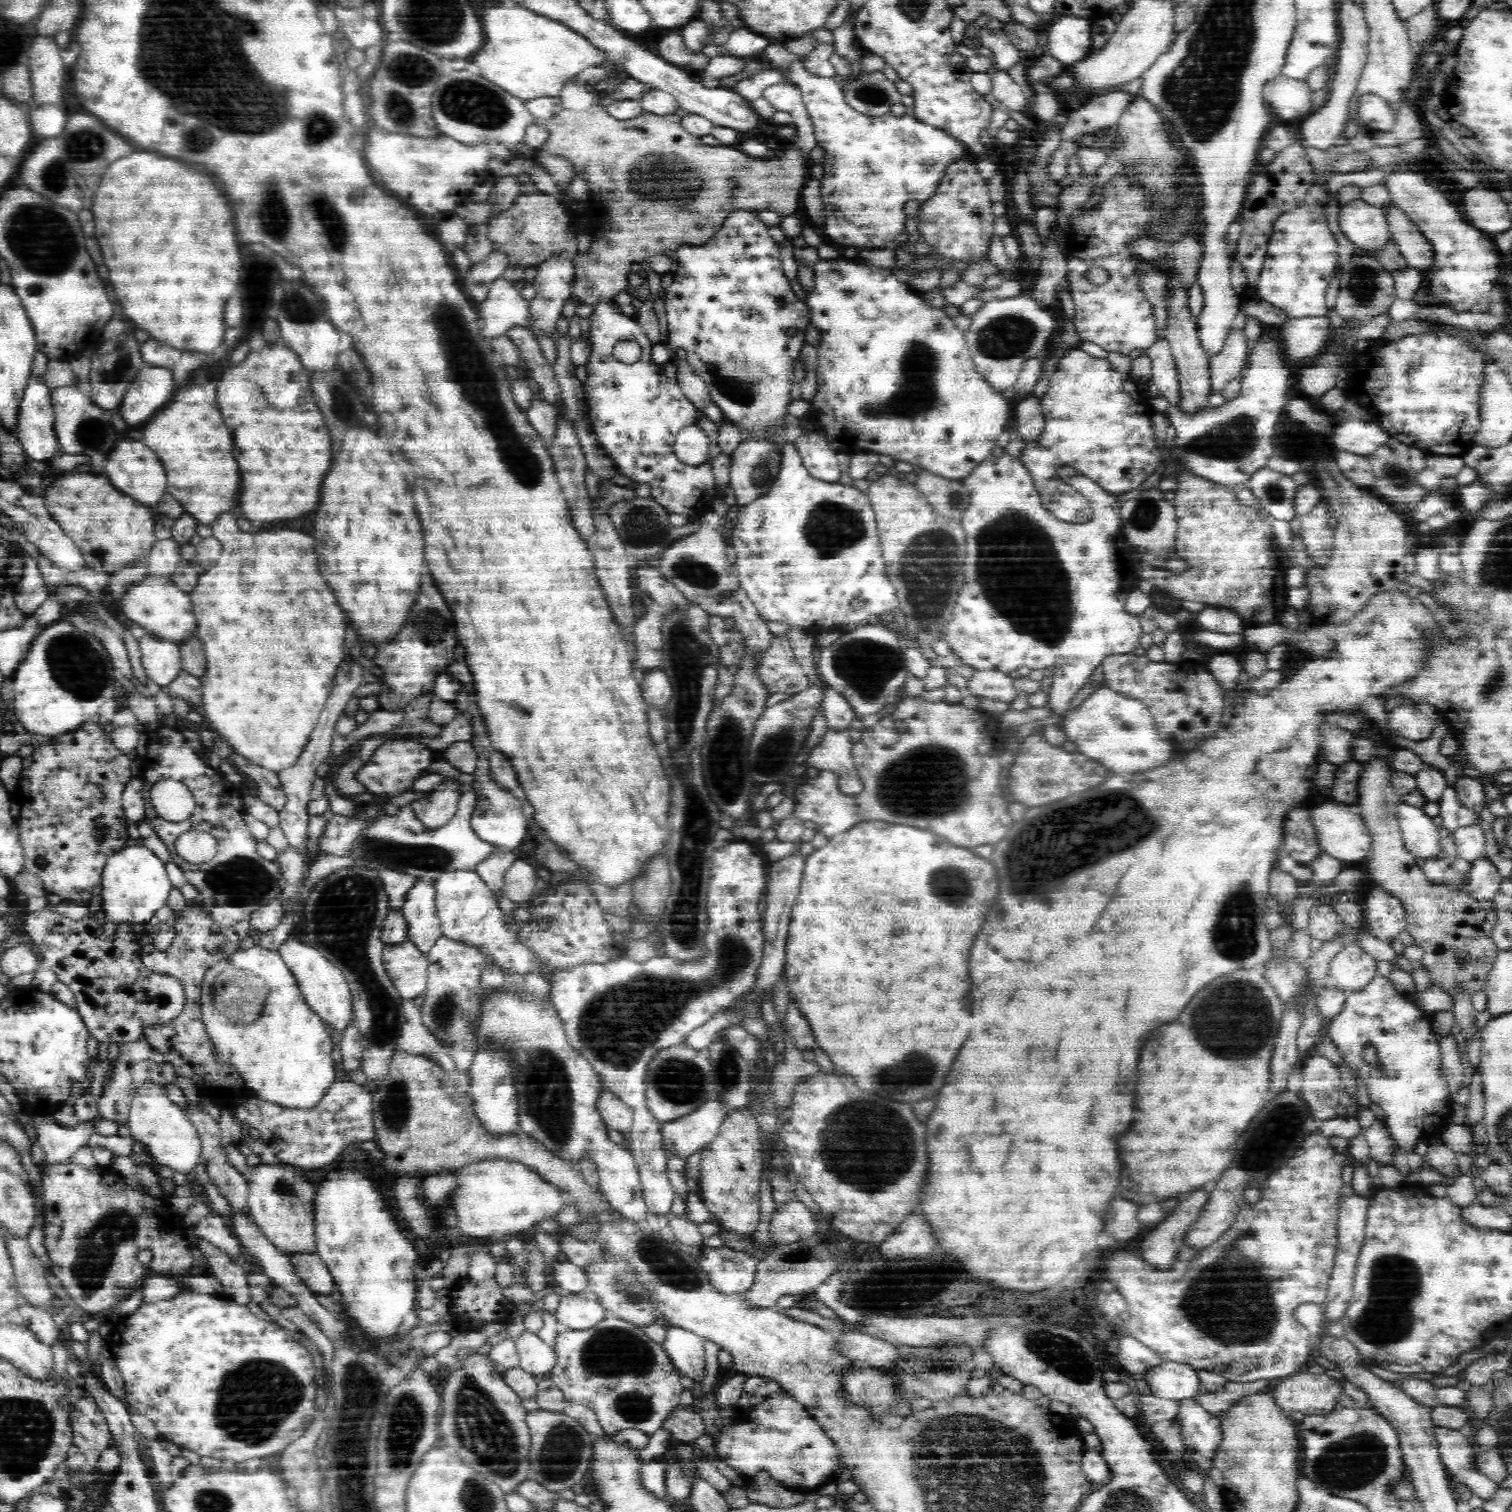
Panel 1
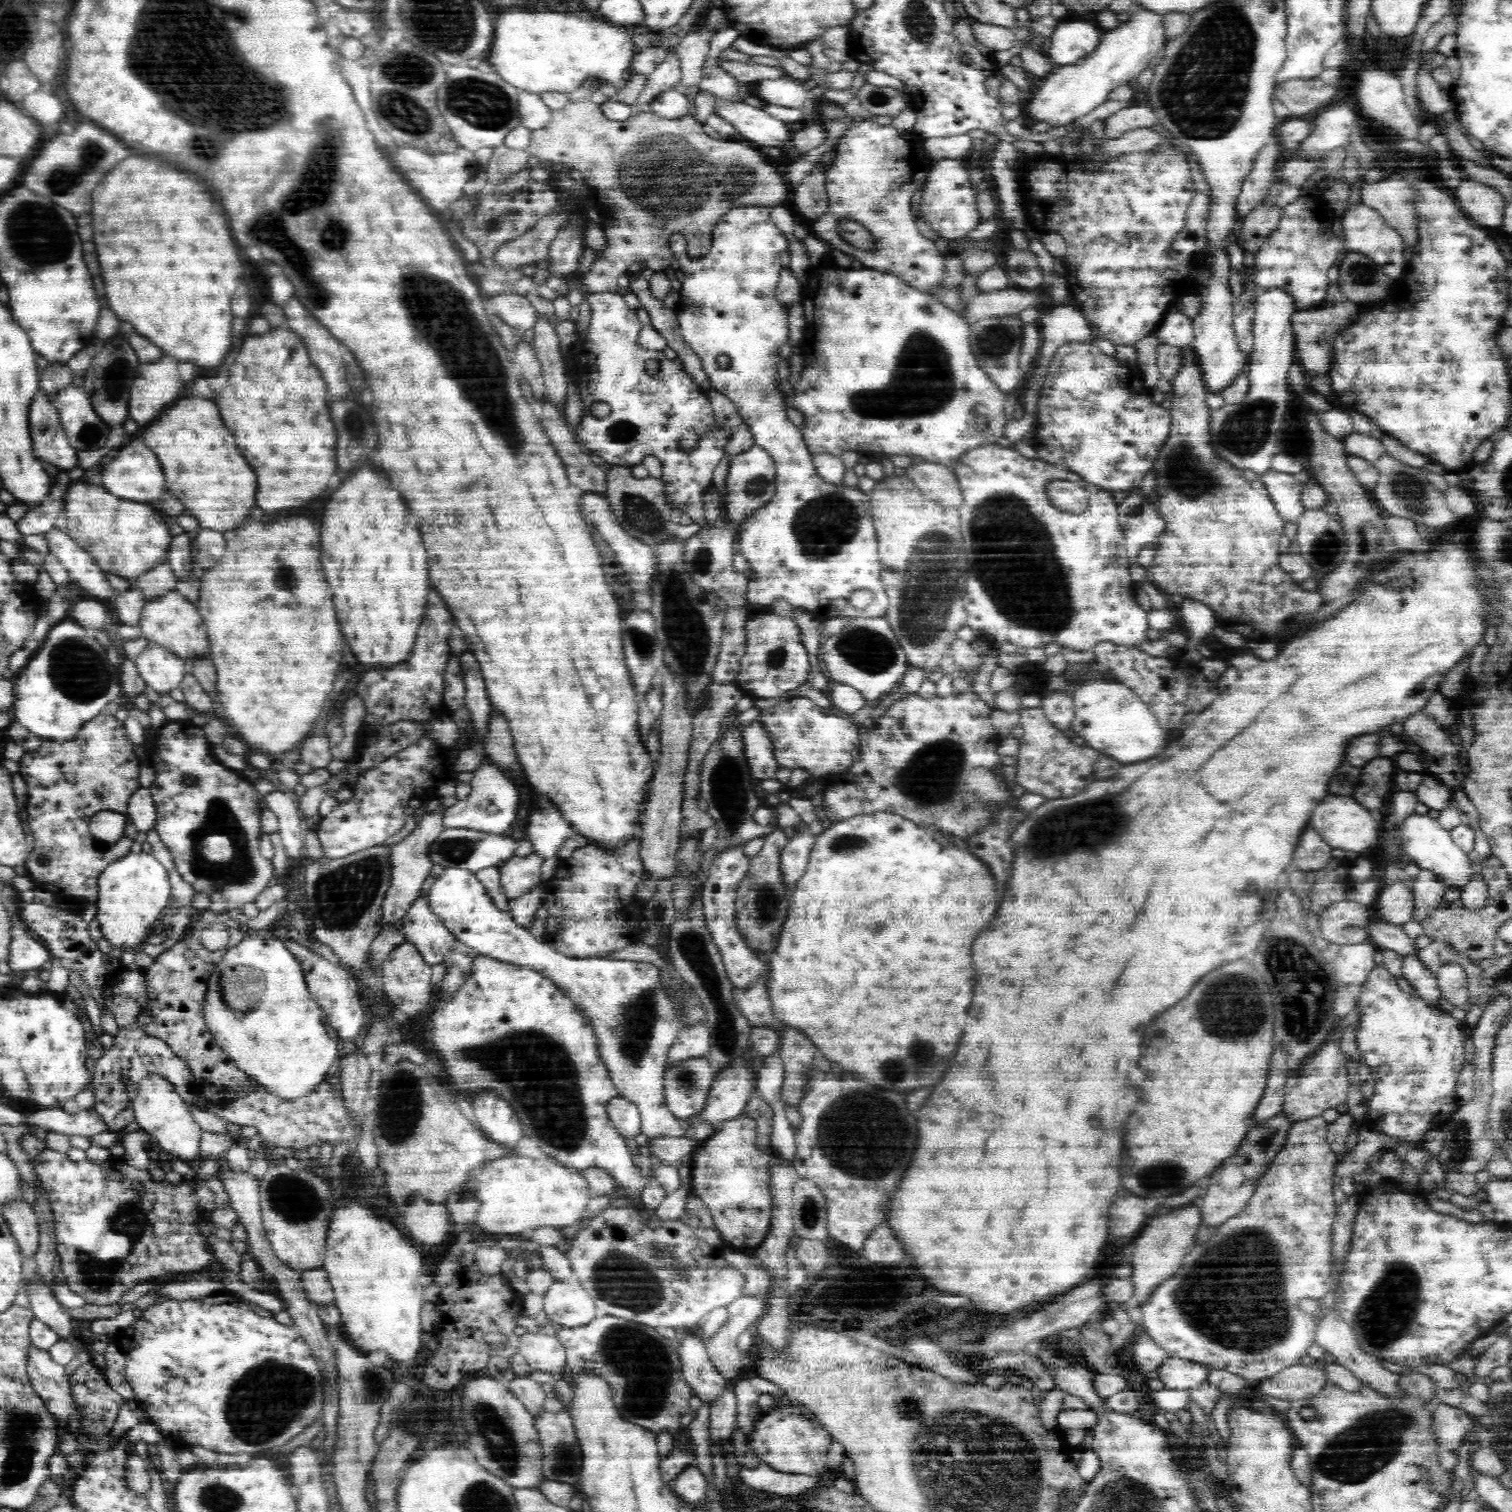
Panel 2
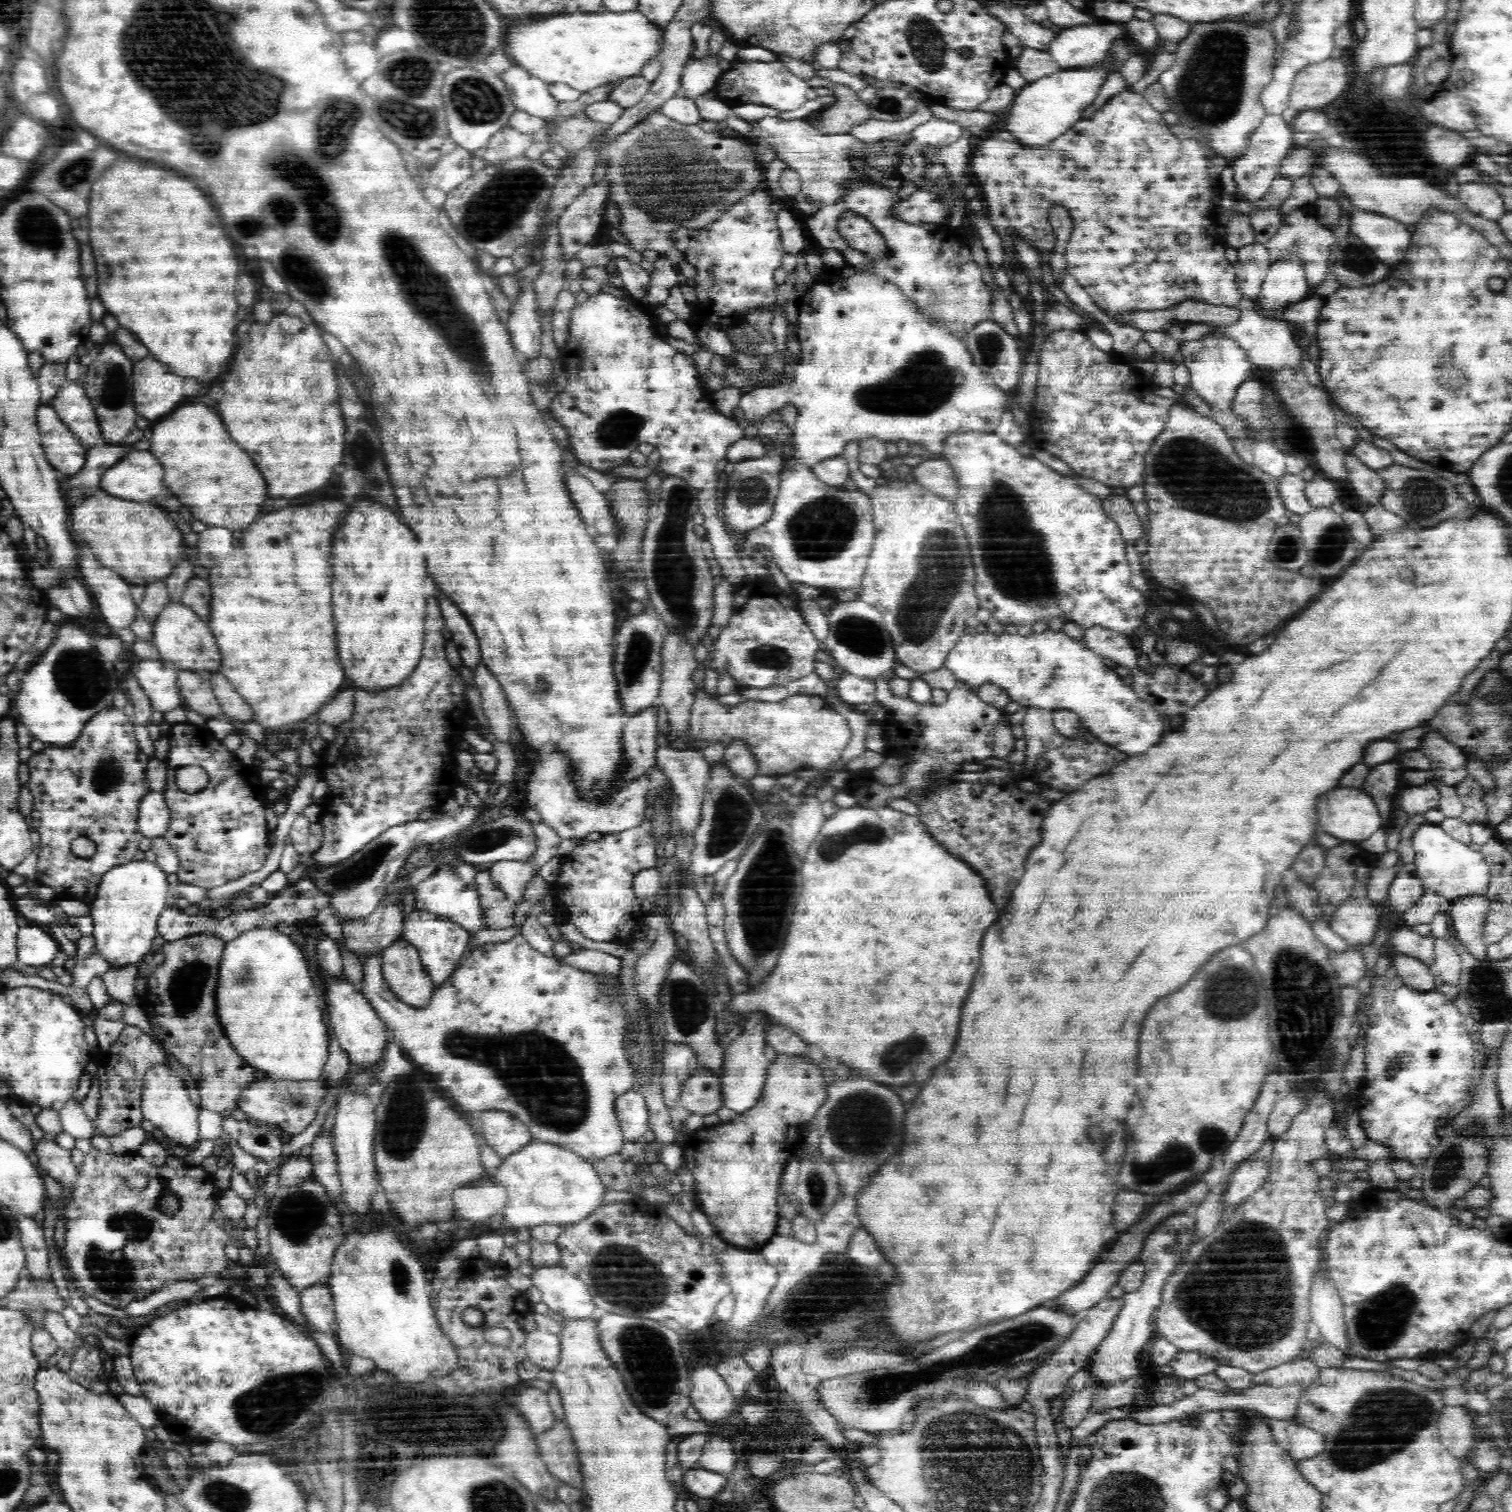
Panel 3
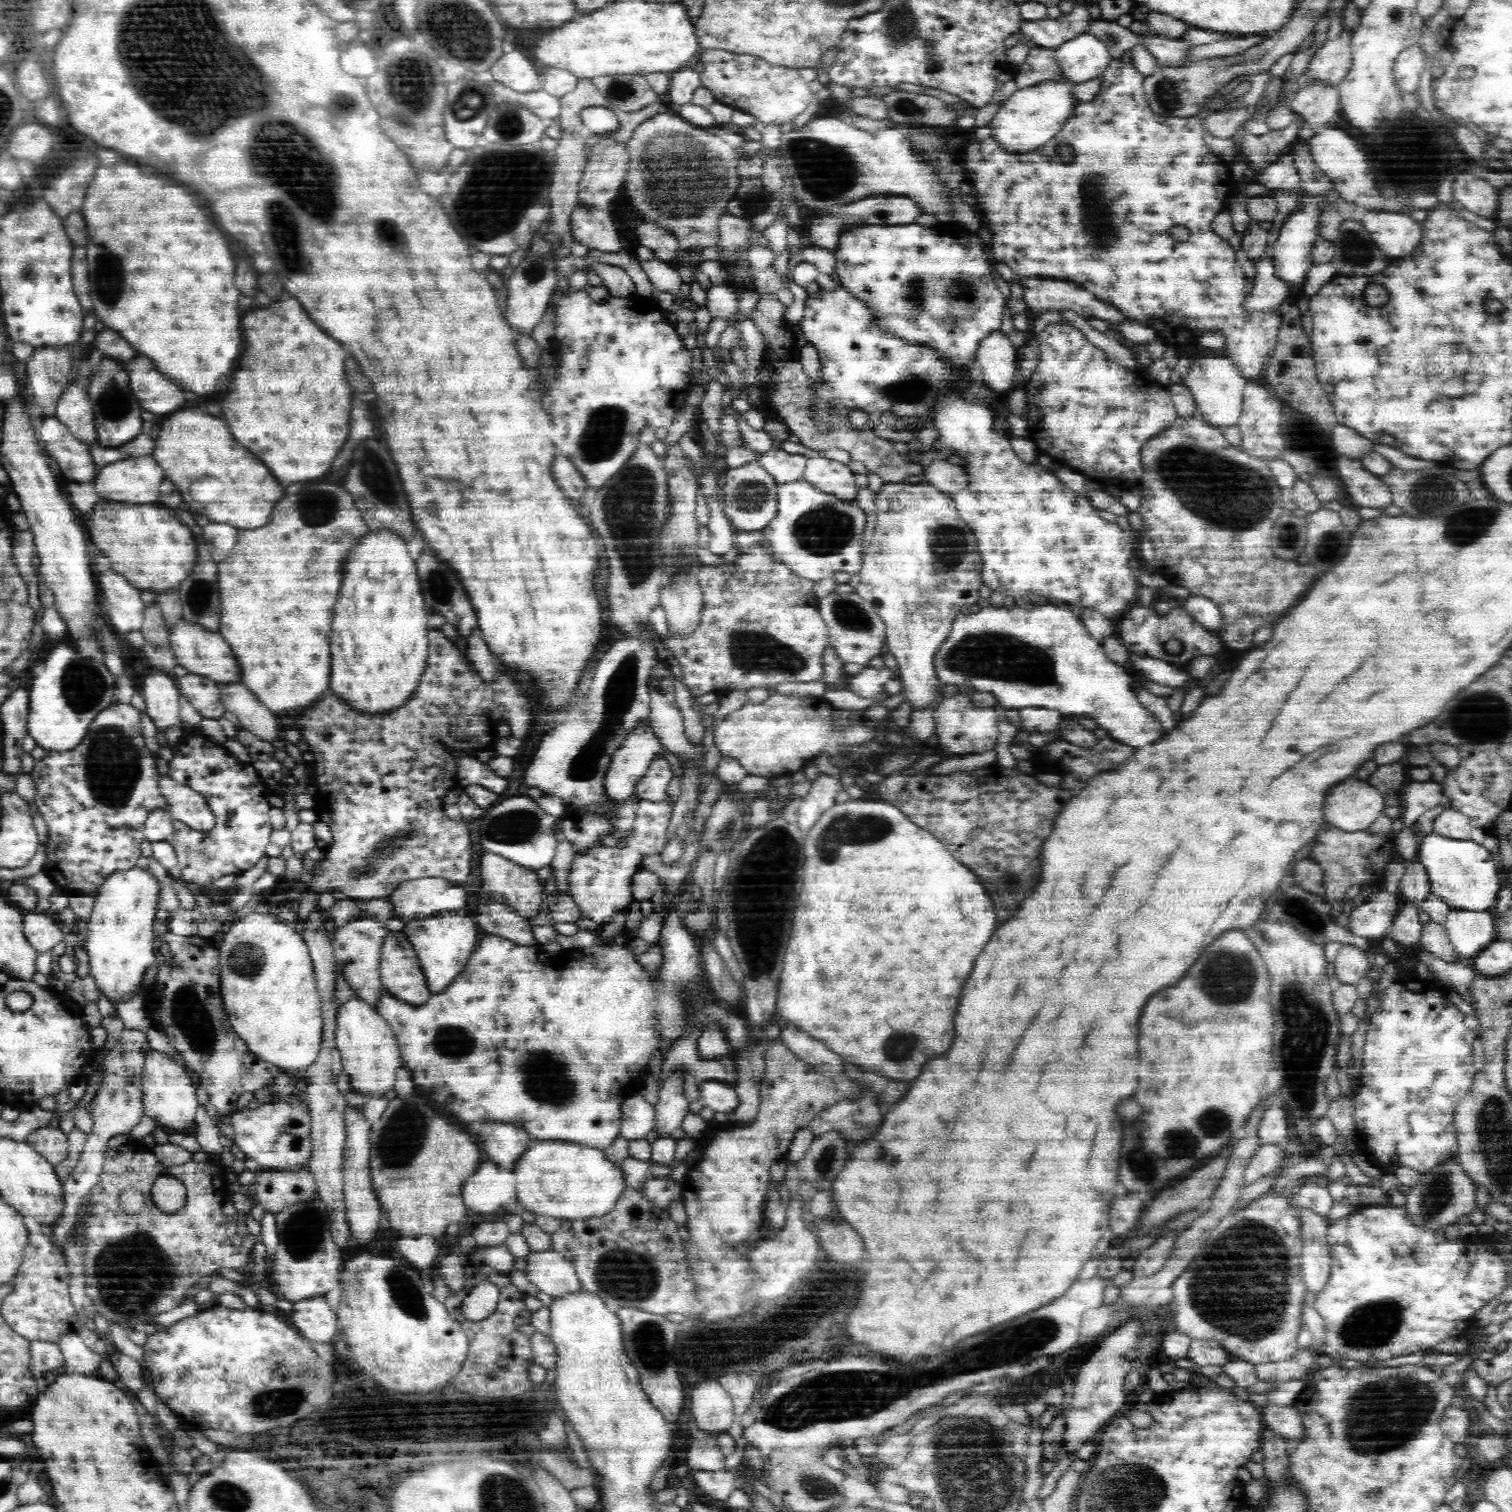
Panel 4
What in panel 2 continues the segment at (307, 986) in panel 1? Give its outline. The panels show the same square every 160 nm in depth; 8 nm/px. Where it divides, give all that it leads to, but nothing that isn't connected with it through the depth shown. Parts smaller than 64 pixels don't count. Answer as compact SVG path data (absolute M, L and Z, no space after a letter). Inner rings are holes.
M285 938L284 940L289 952L300 962L300 967L304 970L308 993L311 994L312 998L319 1004L320 1009L325 1013L325 1023L332 1034L336 1038L344 1038L344 1040L360 1036L362 1026L364 1026L364 1006L359 997L359 992L353 985L351 975L339 964L329 962L316 951L301 946L298 942L292 942L290 939Z

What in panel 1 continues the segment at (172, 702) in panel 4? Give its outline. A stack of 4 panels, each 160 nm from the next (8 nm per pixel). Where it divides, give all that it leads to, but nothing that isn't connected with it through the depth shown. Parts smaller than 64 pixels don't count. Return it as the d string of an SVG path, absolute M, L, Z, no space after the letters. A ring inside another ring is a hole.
M146 634L139 638L139 648L147 678L160 686L166 687L183 670L178 643Z

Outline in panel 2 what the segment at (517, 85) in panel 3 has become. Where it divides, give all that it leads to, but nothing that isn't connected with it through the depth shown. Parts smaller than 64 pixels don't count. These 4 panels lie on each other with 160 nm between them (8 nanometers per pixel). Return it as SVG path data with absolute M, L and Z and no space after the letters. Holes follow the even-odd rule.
M520 90L518 94L520 121L528 131L545 128L550 123L552 110L542 102L540 94Z

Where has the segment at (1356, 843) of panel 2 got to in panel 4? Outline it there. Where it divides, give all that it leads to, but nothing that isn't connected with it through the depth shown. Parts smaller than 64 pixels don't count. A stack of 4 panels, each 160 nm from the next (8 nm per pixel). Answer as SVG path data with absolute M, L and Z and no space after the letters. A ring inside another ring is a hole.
M1346 778L1330 790L1324 803L1324 823L1346 832L1364 830L1383 814L1383 793L1367 781Z

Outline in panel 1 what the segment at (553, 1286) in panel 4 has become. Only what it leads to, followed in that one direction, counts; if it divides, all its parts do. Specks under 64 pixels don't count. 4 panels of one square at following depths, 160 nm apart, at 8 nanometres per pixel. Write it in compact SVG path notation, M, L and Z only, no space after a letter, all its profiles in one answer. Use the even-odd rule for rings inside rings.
M559 1297L560 1302L555 1313L562 1329L584 1330L592 1328L600 1320L607 1318L604 1307L598 1301L590 1301L584 1297Z

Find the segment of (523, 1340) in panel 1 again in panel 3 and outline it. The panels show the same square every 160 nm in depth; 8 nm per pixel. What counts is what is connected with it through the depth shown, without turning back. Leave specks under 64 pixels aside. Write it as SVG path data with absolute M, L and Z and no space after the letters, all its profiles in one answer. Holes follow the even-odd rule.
M535 1329L525 1334L526 1356L541 1369L553 1371L560 1362L560 1337Z

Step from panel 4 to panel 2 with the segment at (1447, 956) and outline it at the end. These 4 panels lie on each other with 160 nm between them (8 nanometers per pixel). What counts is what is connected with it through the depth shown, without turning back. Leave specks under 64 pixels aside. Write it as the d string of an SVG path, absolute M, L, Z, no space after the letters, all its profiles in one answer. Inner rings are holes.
M1450 962L1442 966L1436 976L1444 1002L1454 1009L1467 1009L1469 983L1463 967Z

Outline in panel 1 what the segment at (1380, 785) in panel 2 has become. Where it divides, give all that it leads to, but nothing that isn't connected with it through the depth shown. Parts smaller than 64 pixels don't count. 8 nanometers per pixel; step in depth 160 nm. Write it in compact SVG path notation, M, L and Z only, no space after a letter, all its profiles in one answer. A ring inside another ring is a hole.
M1354 760L1336 765L1335 779L1329 788L1329 800L1343 802L1355 808L1360 798L1359 776L1364 765L1365 762Z

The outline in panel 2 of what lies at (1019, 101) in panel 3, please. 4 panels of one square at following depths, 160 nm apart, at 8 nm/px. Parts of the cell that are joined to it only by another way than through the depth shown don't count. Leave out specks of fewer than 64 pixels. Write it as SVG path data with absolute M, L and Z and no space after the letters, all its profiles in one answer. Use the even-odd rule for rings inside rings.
M1138 7L1128 22L1106 31L1098 47L1090 55L1079 63L1058 66L1046 75L1032 102L1028 104L1028 114L1040 122L1054 126L1065 126L1076 118L1086 116L1094 108L1104 104L1114 88L1135 80L1139 72L1149 66L1152 58L1165 49L1168 38L1163 25L1162 15Z

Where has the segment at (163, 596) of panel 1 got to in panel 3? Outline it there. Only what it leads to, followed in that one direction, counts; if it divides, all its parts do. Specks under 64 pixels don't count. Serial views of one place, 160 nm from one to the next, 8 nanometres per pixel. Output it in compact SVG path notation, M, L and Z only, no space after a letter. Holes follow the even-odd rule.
M181 602L169 603L152 625L153 637L151 642L158 648L160 656L169 660L179 669L196 671L203 675L216 673L220 670L220 650L206 622L196 615L188 606Z

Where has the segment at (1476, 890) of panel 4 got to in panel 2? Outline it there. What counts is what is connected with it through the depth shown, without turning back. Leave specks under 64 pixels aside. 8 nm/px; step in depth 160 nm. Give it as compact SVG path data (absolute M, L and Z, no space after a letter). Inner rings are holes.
M1416 812L1409 814L1403 820L1401 835L1400 843L1403 852L1421 869L1432 871L1444 886L1462 888L1466 883L1470 883L1474 879L1475 872L1480 870L1480 867L1474 863L1473 855L1464 852L1452 840L1450 831L1440 827L1437 819L1430 818L1428 815L1420 815Z

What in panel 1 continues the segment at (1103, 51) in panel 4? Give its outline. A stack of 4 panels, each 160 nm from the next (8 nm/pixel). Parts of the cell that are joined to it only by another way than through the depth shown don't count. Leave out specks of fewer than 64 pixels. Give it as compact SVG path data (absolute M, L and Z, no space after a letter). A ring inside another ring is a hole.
M1061 16L1043 31L1046 53L1071 66L1091 54L1092 22L1078 16Z

